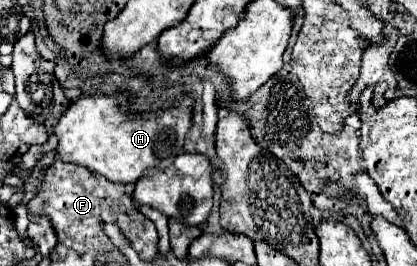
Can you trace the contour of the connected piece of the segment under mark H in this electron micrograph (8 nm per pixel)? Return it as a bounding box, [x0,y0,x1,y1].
[54,95,192,185]

